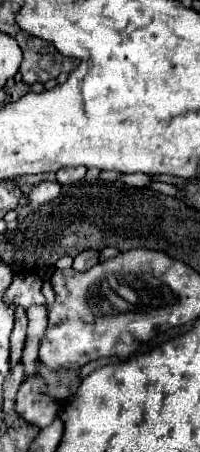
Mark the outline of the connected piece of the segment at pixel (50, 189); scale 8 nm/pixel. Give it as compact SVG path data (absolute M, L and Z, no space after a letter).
M41 181L37 183L29 193L27 193L27 207L31 211L37 211L39 207L51 203L53 199L57 199L61 185L59 183L51 183L51 181Z

